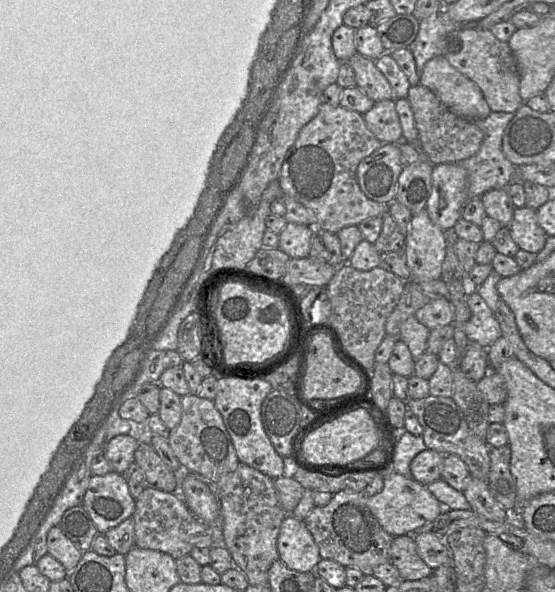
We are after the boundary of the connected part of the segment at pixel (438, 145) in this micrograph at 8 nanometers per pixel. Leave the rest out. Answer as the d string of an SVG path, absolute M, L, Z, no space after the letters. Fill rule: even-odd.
M421 84L411 86L406 98L414 115L420 149L431 164L458 163L478 152L484 140L480 121L454 114L430 89Z

